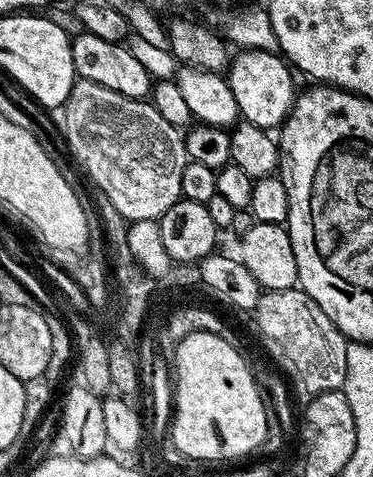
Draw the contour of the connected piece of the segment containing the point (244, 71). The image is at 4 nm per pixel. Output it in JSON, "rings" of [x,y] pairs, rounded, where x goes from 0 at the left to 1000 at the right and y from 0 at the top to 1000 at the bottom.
{"rings":[[[678,103],[630,111],[611,140],[611,170],[622,201],[633,201],[641,241],[710,273],[753,266],[788,222],[794,187],[786,159],[780,140],[743,111]]]}

